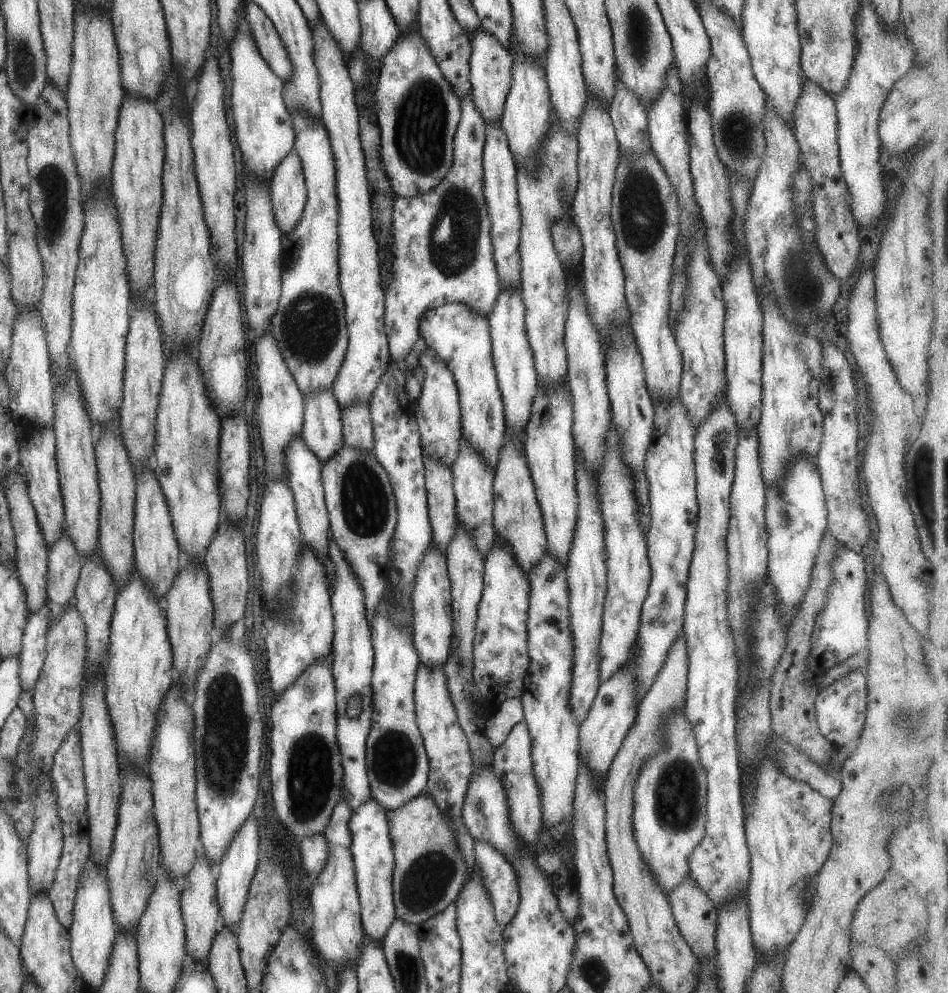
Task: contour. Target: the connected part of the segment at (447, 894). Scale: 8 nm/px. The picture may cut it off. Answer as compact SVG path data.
M423 791L395 810L387 811L387 826L392 842L392 899L395 918L416 927L454 902L466 878L466 864L454 841L454 825L444 817L430 794Z

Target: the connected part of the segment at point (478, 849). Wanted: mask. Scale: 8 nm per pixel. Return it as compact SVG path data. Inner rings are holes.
M473 841L480 881L492 902L495 922L503 928L513 918L519 902L517 879L505 857L488 842Z

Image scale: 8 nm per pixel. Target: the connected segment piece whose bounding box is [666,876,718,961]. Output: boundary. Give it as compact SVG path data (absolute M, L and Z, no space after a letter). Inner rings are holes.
M690 876L666 897L679 934L685 939L691 952L699 961L713 957L716 954L714 932L716 929L716 914L718 912L711 899L695 884L694 880L691 880Z

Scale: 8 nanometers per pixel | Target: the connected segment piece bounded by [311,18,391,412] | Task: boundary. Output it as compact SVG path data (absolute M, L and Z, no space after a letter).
M318 19L318 24L312 29L313 60L318 74L319 98L320 98L320 120L328 134L331 152L335 165L335 192L337 199L337 234L338 234L338 255L337 264L339 271L339 286L344 302L344 319L348 332L348 345L344 354L343 362L338 368L337 376L331 386L331 392L338 402L340 412L353 403L369 403L376 382L384 373L386 366L390 364L391 358L388 351L388 342L383 326L384 315L384 292L380 283L380 262L378 260L378 242L372 230L372 218L370 207L370 194L366 179L366 166L364 165L364 154L360 145L358 135L358 108L355 102L355 88L349 78L345 58L337 46L336 40L331 36L327 27Z

